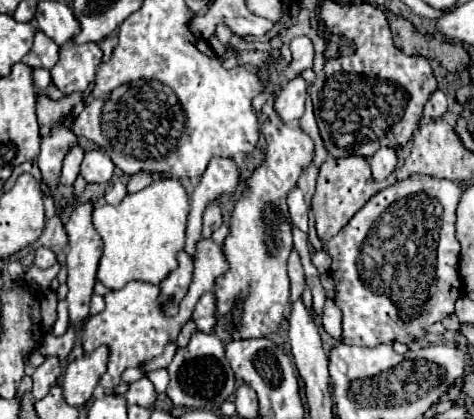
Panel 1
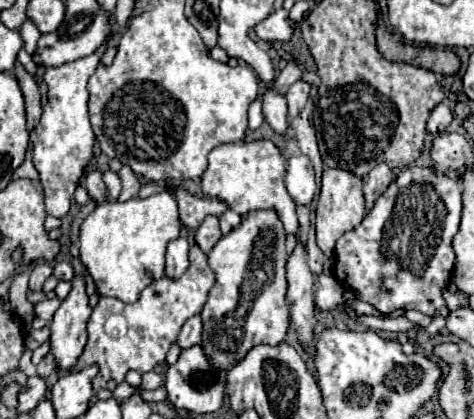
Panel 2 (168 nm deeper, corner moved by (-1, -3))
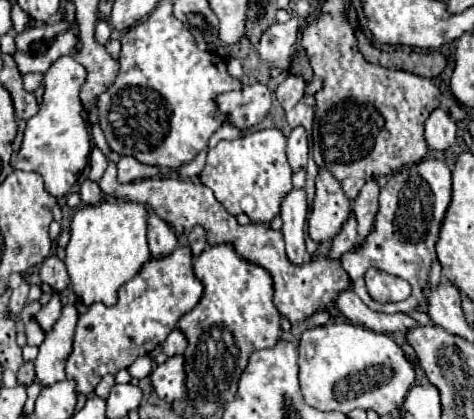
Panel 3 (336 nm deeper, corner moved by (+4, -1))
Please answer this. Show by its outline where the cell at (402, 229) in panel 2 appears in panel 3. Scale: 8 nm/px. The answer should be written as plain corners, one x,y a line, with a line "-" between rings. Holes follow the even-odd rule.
421,160
419,164
413,164
413,166
407,166
399,172
395,172
391,176
391,180
381,188
381,194
379,194
379,212
375,216
375,222
373,222
373,228
371,232
367,234
367,238
363,242
359,242
355,246
355,250
349,250
341,256
341,264
343,264
343,270
349,274
351,282
353,282
353,290
357,292
357,296
375,312
411,312
411,310
417,310
417,312
427,312
427,296
425,296
425,288
429,286
429,272
431,272
431,264
437,260
437,252
435,252
435,244
439,240
439,230
441,230
441,224
443,224
443,216
447,214
447,208
451,204
451,170
447,168
445,162
439,162
439,160
-
369,266
375,266
387,274
395,274
399,278
405,278
411,286
413,286
413,292
407,300
401,300
401,302
395,302
395,304
379,304
379,302
373,302
365,290
365,282
363,282
363,274

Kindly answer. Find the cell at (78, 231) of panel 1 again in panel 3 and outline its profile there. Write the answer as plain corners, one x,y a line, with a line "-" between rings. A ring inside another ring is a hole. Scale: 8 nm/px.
65,304
61,310
61,318
53,324
51,332
45,334
45,340
39,346
39,356
35,360
37,380
41,384
49,386
65,378
65,364
73,348
77,318
79,318
79,312
75,304

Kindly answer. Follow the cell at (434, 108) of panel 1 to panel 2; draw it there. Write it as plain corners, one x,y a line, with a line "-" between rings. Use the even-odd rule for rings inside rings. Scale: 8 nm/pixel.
438,104
428,118
428,132
432,132
432,134
446,132
450,122
452,122
452,110
446,104

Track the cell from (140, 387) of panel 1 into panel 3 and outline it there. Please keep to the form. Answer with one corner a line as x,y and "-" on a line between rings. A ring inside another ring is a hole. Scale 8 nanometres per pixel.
107,374
107,376
103,376
103,380
101,380
101,382
99,382
99,386
95,388
95,392
97,392
97,396
99,396
99,398
107,398
113,386
115,386
115,378
113,378
111,374

